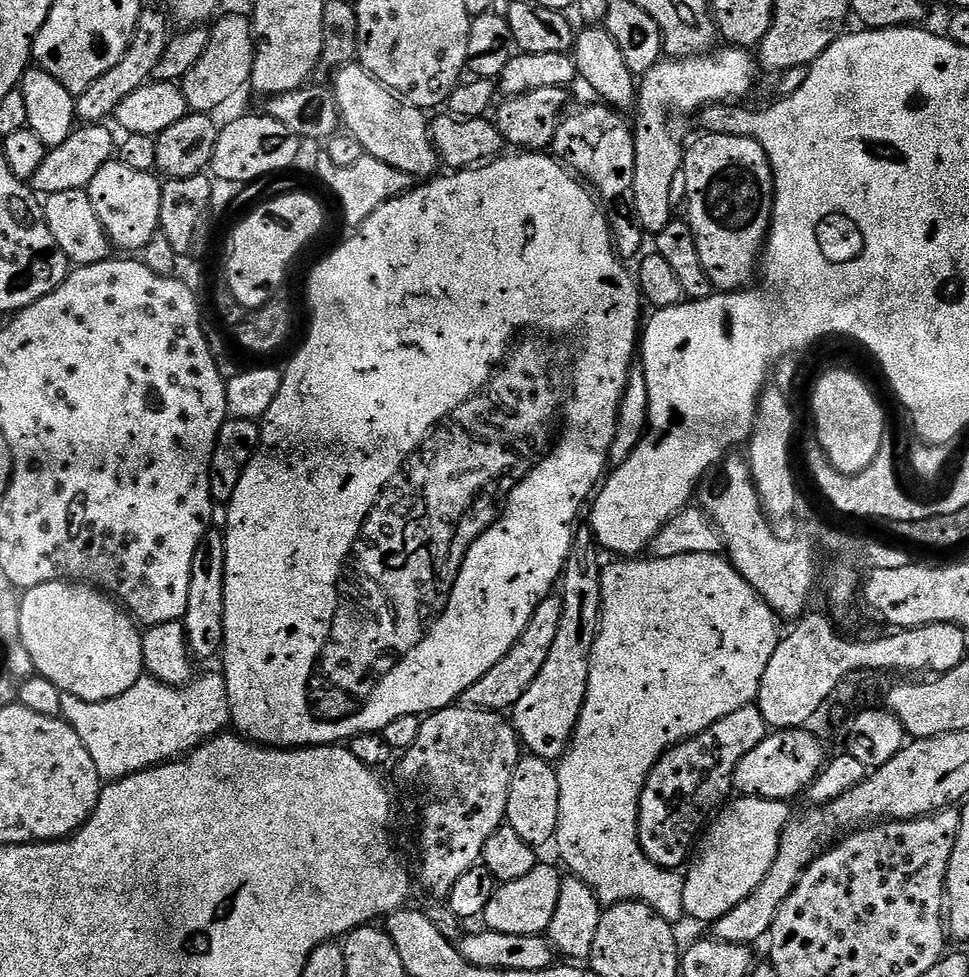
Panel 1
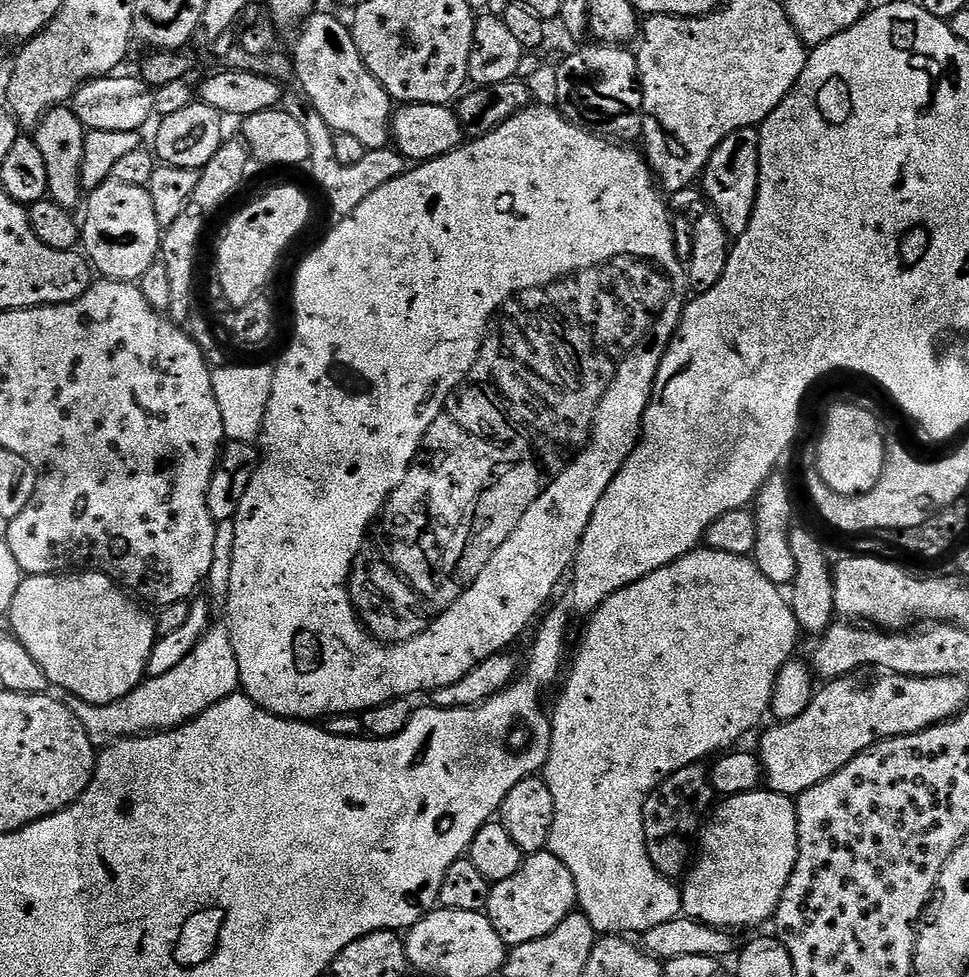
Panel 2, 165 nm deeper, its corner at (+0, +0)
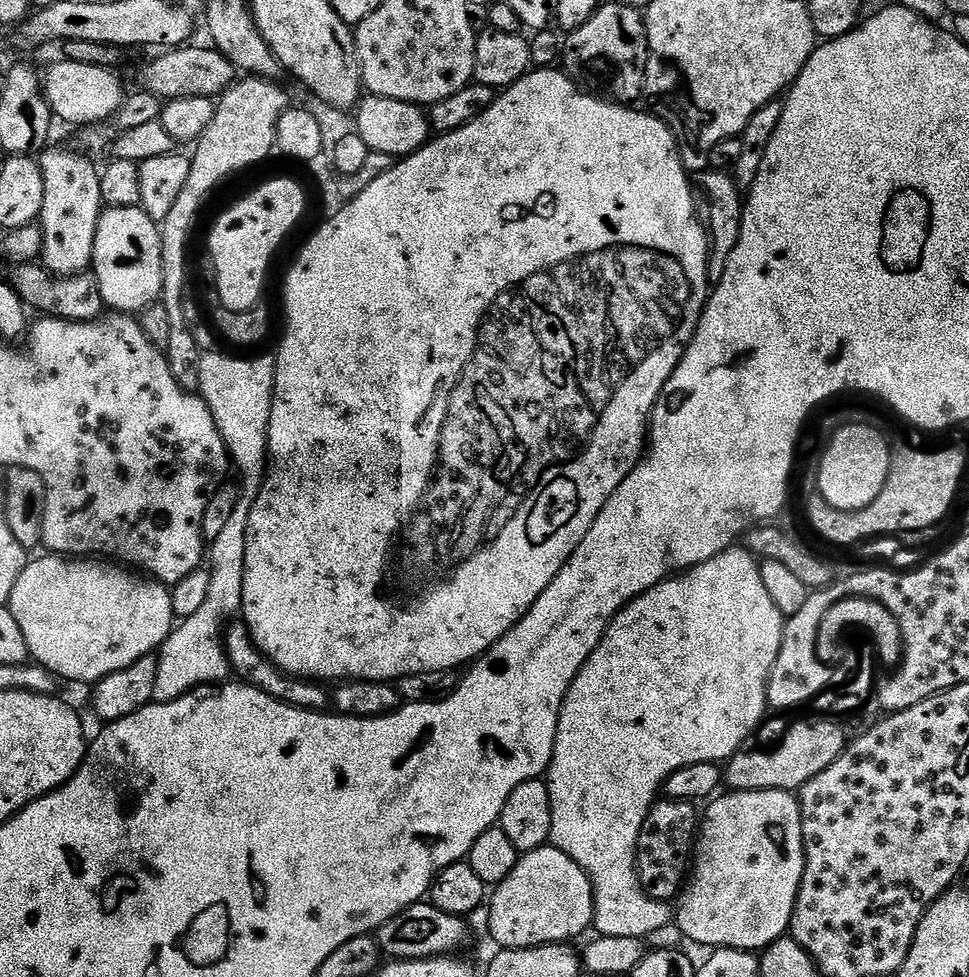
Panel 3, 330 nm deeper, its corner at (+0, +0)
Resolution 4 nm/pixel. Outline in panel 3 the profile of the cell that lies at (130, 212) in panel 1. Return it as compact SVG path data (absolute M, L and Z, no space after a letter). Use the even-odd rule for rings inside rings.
M105 207L94 238L91 271L105 305L113 313L139 314L157 303L162 290L162 242L157 221L151 220L141 207Z

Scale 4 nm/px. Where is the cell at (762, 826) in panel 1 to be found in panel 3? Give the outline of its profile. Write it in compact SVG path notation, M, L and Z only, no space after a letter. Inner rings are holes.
M732 790L727 794L729 796L717 795L707 805L709 808L705 812L703 809L694 845L694 863L674 908L674 924L680 927L686 939L696 944L705 944L708 950L763 950L789 931L802 882L804 839L800 801L793 793L782 790Z

